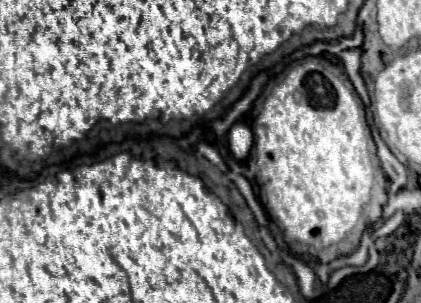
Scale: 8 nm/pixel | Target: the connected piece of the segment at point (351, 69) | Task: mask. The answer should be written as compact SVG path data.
M352 48L352 50L342 50L340 52L340 58L344 62L344 70L348 74L348 78L352 80L356 92L360 94L362 102L368 106L370 100L368 100L368 92L366 92L366 86L364 86L364 80L360 76L360 50L358 48Z

